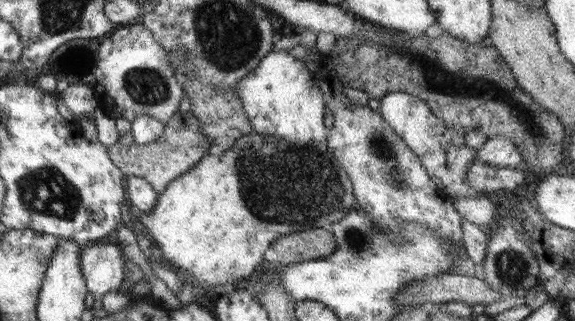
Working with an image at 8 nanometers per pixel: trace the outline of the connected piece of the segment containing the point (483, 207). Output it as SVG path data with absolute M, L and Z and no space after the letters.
M456 196L451 198L450 202L463 219L470 220L482 228L488 227L487 224L493 224L497 220L495 204L487 197Z

